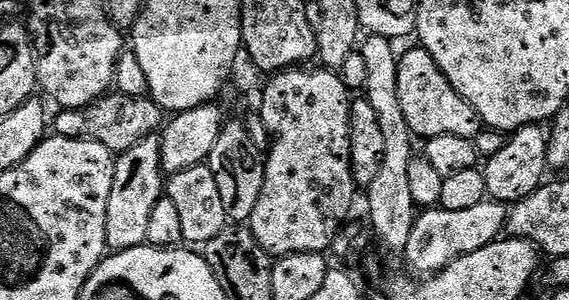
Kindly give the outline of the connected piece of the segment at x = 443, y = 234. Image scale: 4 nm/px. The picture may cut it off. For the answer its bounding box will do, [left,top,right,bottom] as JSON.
[404,200,509,275]

